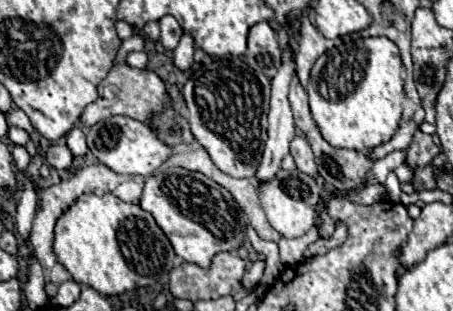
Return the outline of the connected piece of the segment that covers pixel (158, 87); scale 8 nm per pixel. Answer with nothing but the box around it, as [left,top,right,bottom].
[80,34,170,128]

